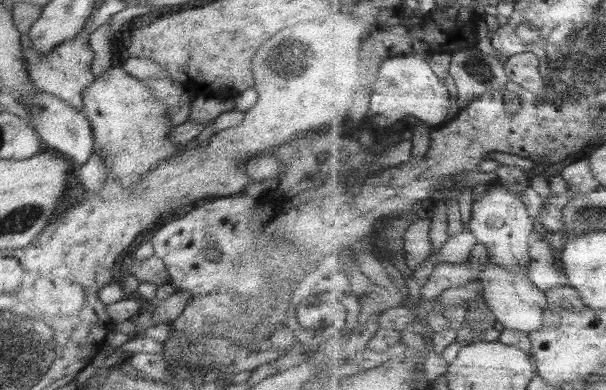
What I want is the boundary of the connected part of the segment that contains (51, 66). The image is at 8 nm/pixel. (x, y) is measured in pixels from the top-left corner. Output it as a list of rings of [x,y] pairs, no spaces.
[[[88,19],[77,36],[55,45],[48,54],[42,56],[36,53],[34,56],[24,57],[24,64],[33,87],[39,88],[49,95],[55,95],[57,99],[63,99],[63,103],[69,103],[69,107],[75,107],[79,113],[83,113],[83,91],[96,78],[91,68],[94,53],[85,33],[87,23],[89,23]]]

